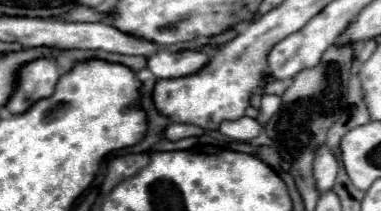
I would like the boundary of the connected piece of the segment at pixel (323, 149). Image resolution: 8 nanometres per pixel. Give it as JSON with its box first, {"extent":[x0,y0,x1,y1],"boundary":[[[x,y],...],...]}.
{"extent":[315,144,339,192],"boundary":[[[327,144],[319,146],[319,150],[315,152],[315,178],[317,178],[317,188],[321,192],[331,190],[339,172],[339,160],[337,156],[331,152],[331,148]]]}

